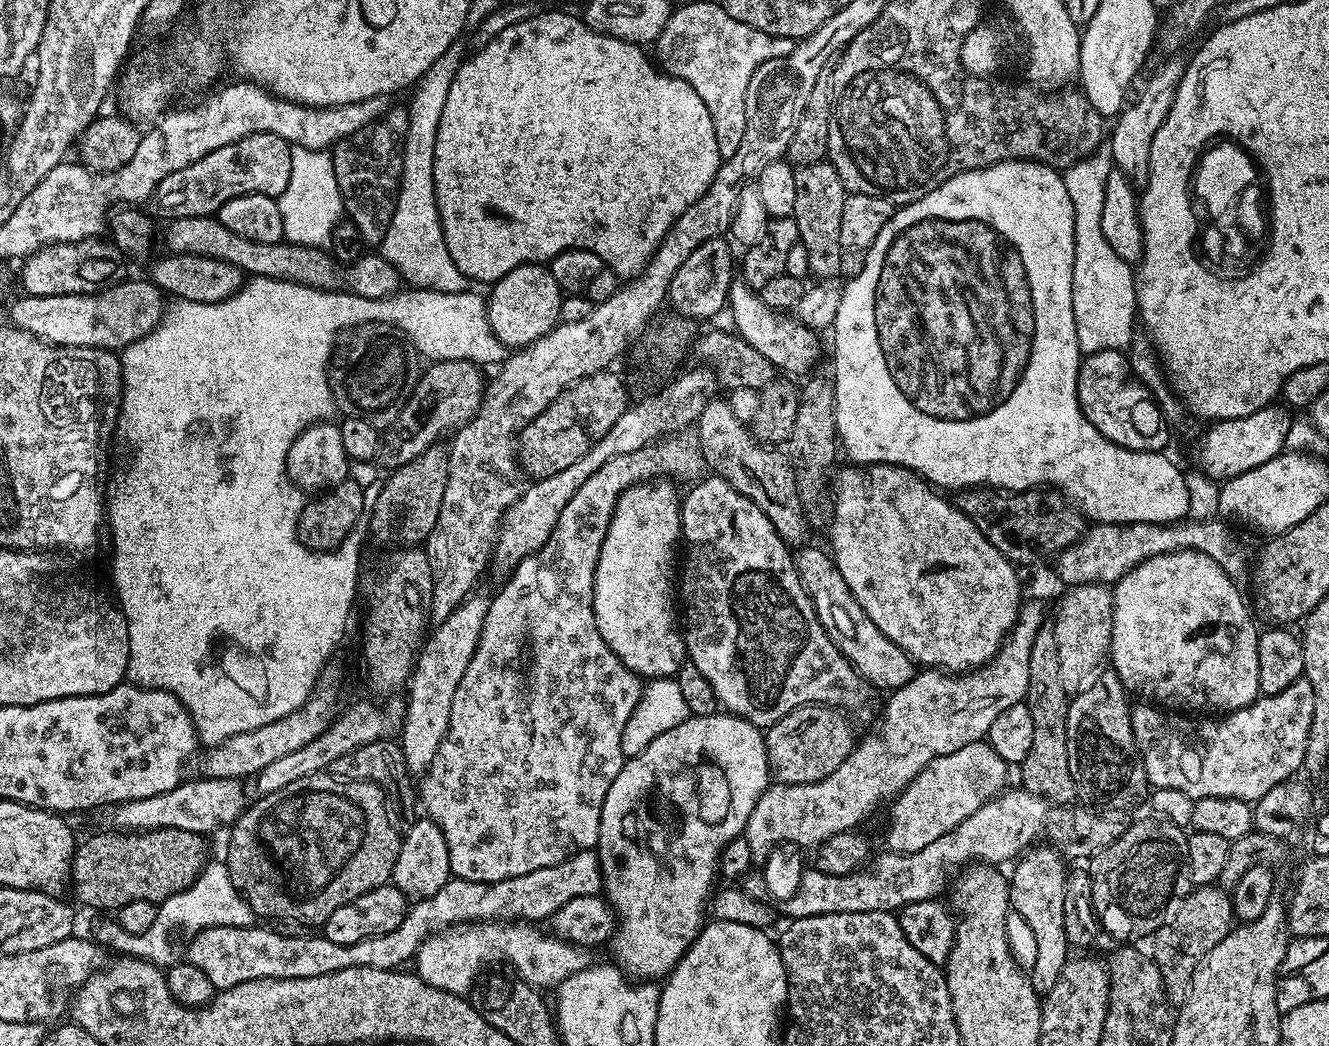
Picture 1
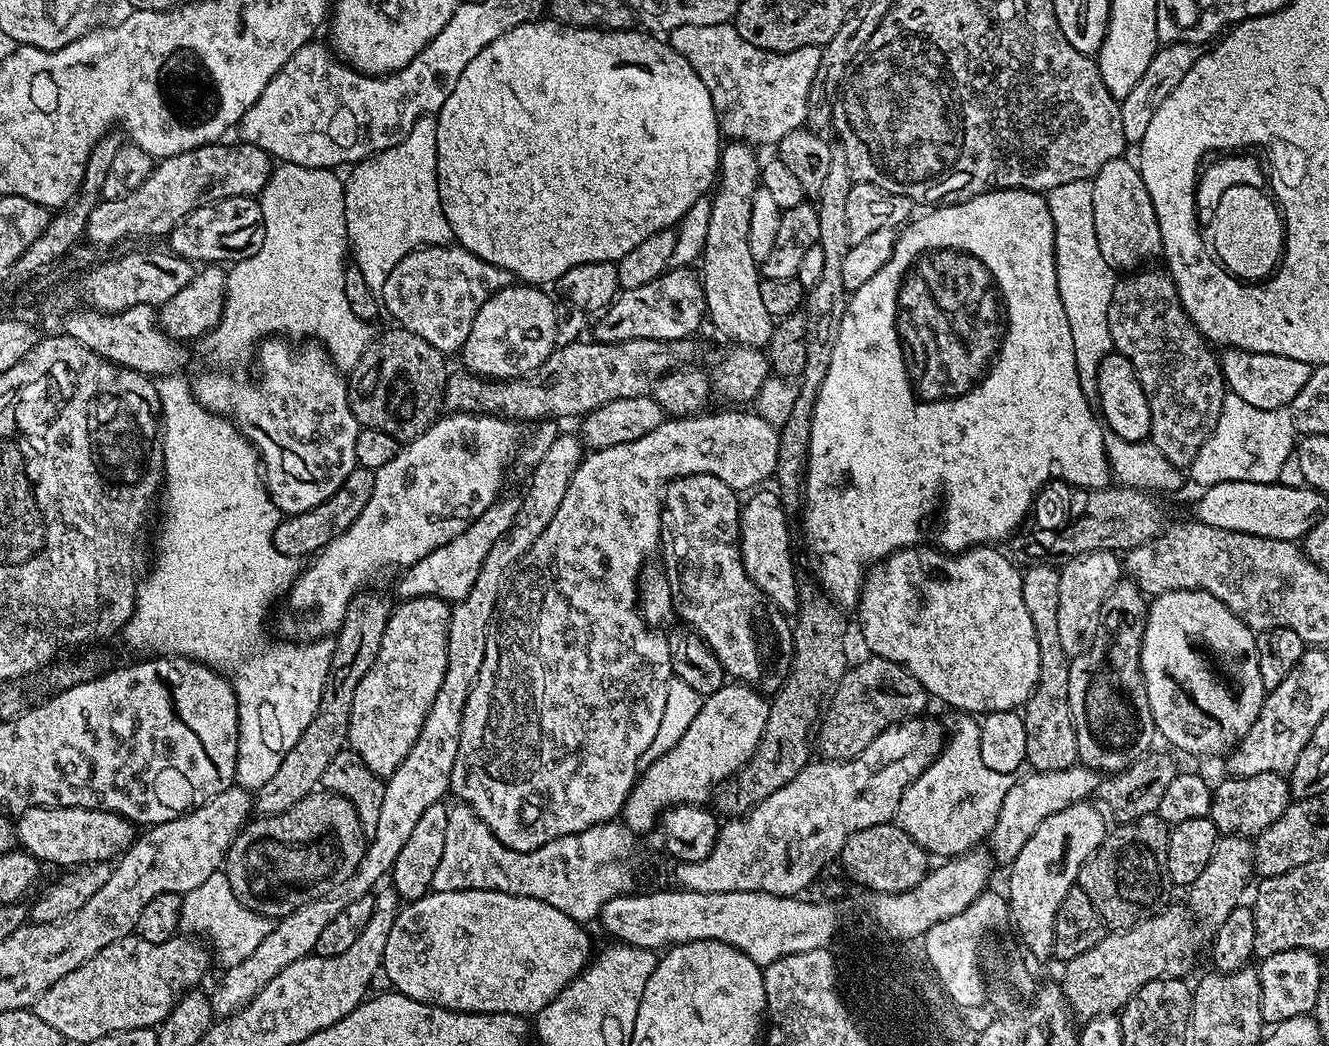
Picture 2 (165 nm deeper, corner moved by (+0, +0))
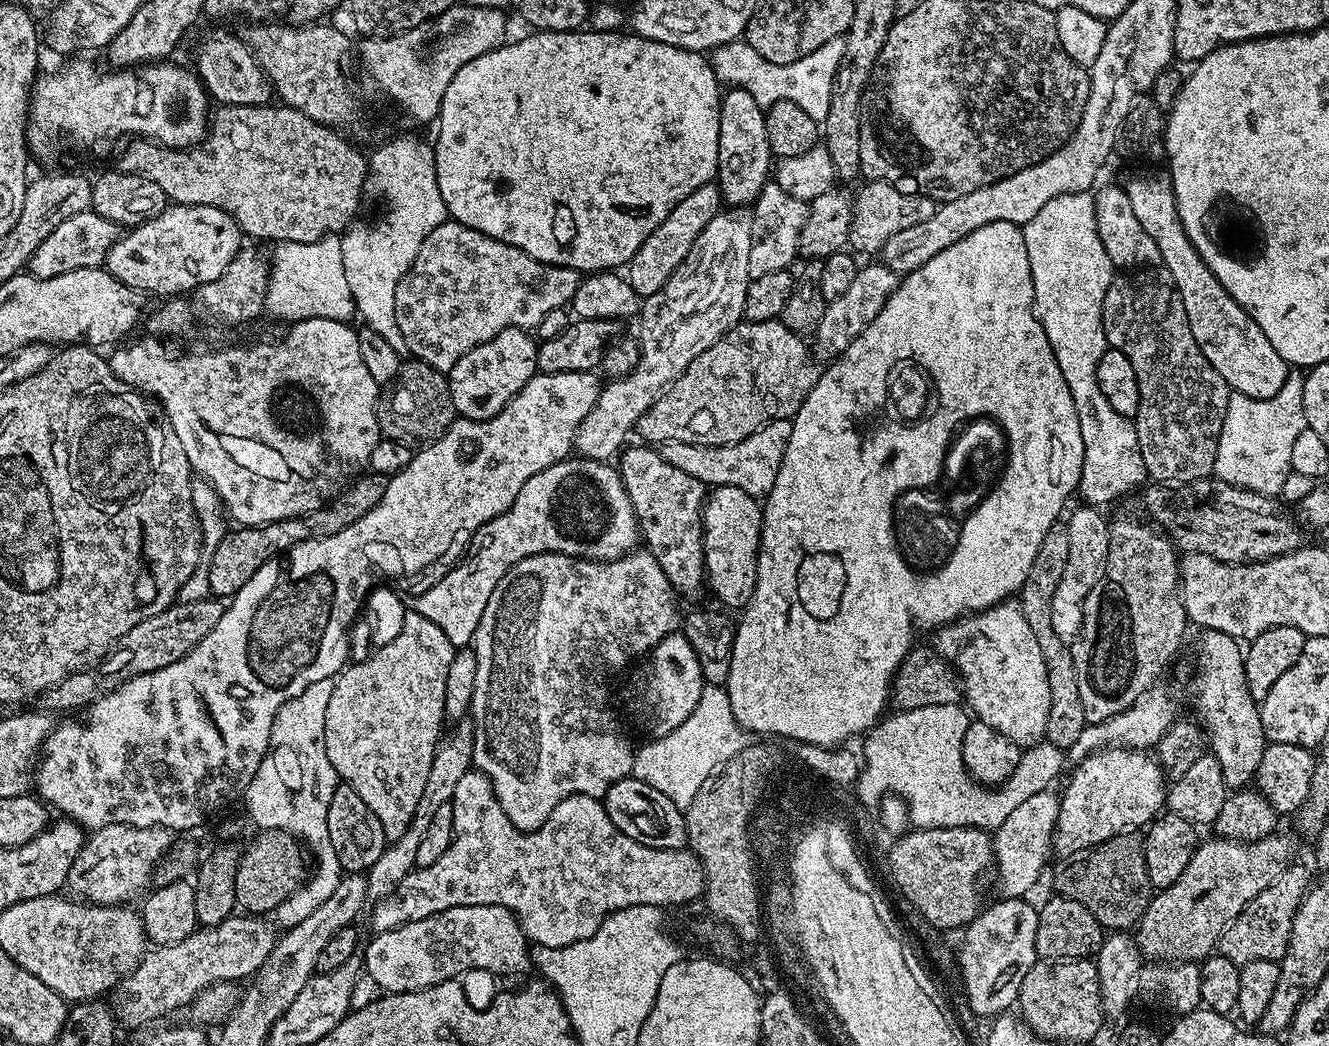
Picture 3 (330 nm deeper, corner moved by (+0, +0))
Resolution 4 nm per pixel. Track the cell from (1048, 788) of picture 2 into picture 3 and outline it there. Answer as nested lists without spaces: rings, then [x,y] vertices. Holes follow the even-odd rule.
[[[1157,682],[1140,694],[1138,701],[1134,702],[1134,706],[1127,708],[1126,711],[1122,711],[1122,713],[1116,714],[1113,718],[1108,718],[1104,722],[1085,723],[1082,732],[1078,734],[1077,741],[1071,748],[1067,749],[1067,759],[1071,763],[1079,764],[1086,757],[1092,756],[1093,753],[1109,747],[1147,751],[1156,746],[1177,718],[1175,698],[1170,695],[1169,688],[1163,682]]]

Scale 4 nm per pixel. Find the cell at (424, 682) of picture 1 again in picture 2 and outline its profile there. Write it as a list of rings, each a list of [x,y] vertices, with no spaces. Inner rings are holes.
[[[557,435],[554,446],[550,446],[550,450],[546,450],[546,454],[542,454],[540,461],[531,469],[532,481],[524,492],[524,502],[522,500],[519,503],[515,524],[502,539],[496,540],[490,554],[486,556],[486,562],[482,564],[478,582],[474,582],[470,594],[455,601],[448,627],[448,665],[442,678],[442,686],[430,706],[426,722],[410,754],[406,754],[398,770],[387,777],[382,794],[382,814],[378,814],[378,826],[370,834],[370,843],[355,876],[339,885],[340,892],[338,888],[329,892],[327,897],[316,897],[298,910],[281,917],[257,950],[240,964],[225,969],[222,980],[209,995],[213,1015],[225,1018],[237,1013],[282,969],[311,955],[327,923],[350,902],[369,895],[381,883],[379,880],[391,873],[394,858],[398,858],[402,845],[410,839],[410,833],[413,832],[419,816],[429,806],[441,803],[445,799],[444,795],[449,795],[450,774],[454,770],[454,758],[458,758],[458,742],[462,734],[462,714],[470,690],[475,686],[482,670],[488,634],[494,627],[494,617],[506,581],[520,559],[528,553],[530,546],[538,542],[542,530],[550,526],[550,518],[558,514],[558,506],[562,506],[562,498],[566,498],[566,486],[570,486],[570,478],[574,478],[585,455],[586,448],[579,435]]]

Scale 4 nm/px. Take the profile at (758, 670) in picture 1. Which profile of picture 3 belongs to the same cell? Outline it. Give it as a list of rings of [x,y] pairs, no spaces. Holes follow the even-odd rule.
[[[628,446],[619,453],[618,471],[626,494],[636,515],[639,535],[643,547],[662,566],[662,574],[670,582],[677,597],[696,600],[706,592],[706,573],[704,570],[704,501],[706,486],[695,474],[678,470],[676,464],[666,462],[663,451],[652,446]]]

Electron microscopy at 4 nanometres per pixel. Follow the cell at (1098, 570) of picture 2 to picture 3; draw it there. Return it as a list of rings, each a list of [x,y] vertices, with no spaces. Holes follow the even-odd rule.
[[[1079,507],[1074,509],[1072,517],[1067,517],[1066,520],[1070,536],[1070,551],[1066,558],[1062,579],[1058,581],[1058,590],[1054,590],[1054,602],[1050,602],[1050,619],[1054,625],[1054,634],[1058,634],[1058,638],[1062,638],[1062,642],[1066,645],[1071,645],[1082,630],[1084,603],[1090,590],[1094,590],[1094,586],[1104,572],[1106,554],[1110,546],[1109,517],[1104,517],[1099,507]]]

